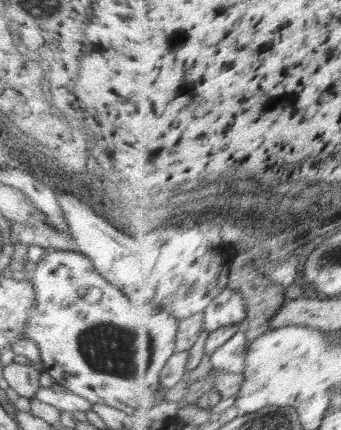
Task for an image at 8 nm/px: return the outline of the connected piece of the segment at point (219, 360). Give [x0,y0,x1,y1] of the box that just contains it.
[211,329,248,373]

